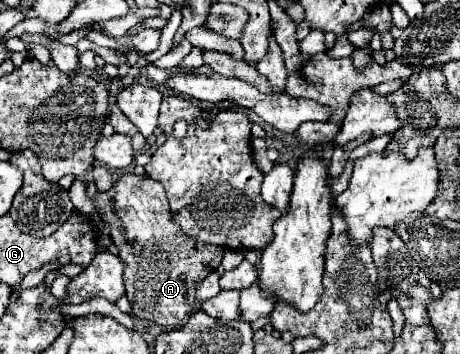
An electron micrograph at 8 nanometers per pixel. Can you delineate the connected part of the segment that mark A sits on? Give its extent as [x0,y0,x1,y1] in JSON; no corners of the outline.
[95,172,225,330]

